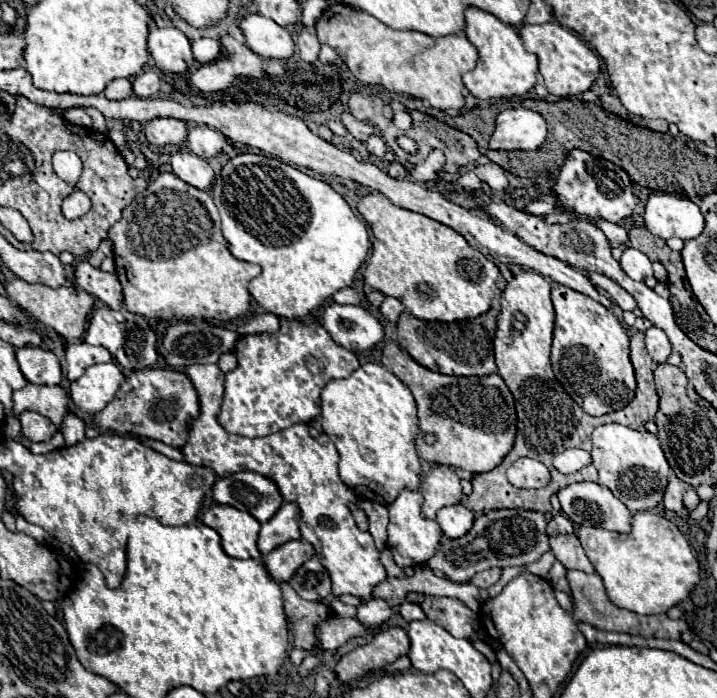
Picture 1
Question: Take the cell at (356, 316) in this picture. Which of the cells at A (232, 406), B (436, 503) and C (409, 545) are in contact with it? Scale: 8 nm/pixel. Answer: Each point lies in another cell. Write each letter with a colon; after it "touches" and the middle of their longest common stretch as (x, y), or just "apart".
A: touches (333, 340)
B: apart
C: apart

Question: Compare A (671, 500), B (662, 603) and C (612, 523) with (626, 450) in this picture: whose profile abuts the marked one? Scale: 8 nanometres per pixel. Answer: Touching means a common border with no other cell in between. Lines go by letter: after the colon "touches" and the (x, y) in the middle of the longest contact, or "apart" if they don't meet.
A: touches (665, 488)
B: touches (643, 510)
C: touches (615, 496)

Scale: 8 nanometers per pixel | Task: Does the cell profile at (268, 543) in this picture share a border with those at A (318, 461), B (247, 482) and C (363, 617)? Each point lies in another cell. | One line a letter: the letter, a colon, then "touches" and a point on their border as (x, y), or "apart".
A: touches (300, 514)
B: touches (272, 515)
C: apart

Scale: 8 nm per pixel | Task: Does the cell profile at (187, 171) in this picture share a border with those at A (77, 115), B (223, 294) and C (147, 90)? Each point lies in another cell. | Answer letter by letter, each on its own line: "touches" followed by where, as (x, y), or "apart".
A: apart
B: touches (188, 183)
C: apart

